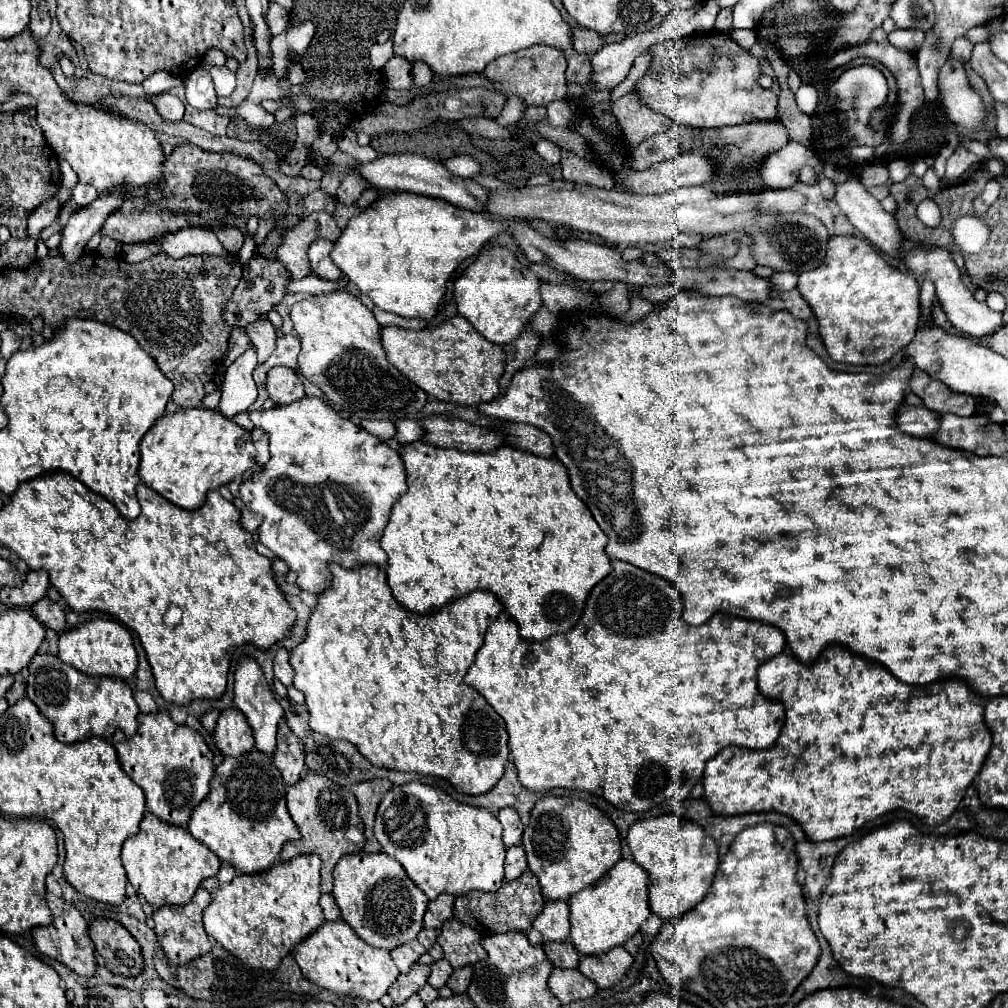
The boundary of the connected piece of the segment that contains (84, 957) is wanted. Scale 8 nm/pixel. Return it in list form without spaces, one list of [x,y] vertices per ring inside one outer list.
[[[46,893],[46,903],[54,915],[54,921],[50,927],[36,927],[32,931],[32,937],[34,937],[34,943],[36,943],[36,949],[46,955],[46,957],[52,957],[56,961],[60,961],[62,965],[70,967],[76,975],[80,977],[92,977],[96,973],[96,951],[94,951],[94,943],[88,935],[88,923],[86,919],[80,915],[80,911],[72,905],[68,905],[62,897],[56,897],[52,893]]]

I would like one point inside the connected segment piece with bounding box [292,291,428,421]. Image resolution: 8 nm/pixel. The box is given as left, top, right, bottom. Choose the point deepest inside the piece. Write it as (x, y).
(341, 352)

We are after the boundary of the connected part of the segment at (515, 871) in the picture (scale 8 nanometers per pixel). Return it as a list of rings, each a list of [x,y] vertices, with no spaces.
[[[520,845],[510,847],[510,849],[506,851],[504,869],[506,869],[506,881],[518,879],[518,877],[528,869],[528,867],[526,867],[526,855],[524,855],[524,849],[522,849]]]

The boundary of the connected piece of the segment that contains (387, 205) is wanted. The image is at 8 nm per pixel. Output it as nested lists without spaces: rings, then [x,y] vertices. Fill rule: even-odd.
[[[400,191],[380,197],[366,211],[352,217],[340,239],[334,243],[330,257],[342,269],[342,273],[374,301],[376,307],[400,317],[430,321],[438,315],[440,305],[444,303],[446,283],[452,273],[462,265],[464,259],[480,253],[484,243],[500,233],[504,233],[502,225],[498,225],[496,221],[486,221],[476,211],[460,209],[444,199]]]

